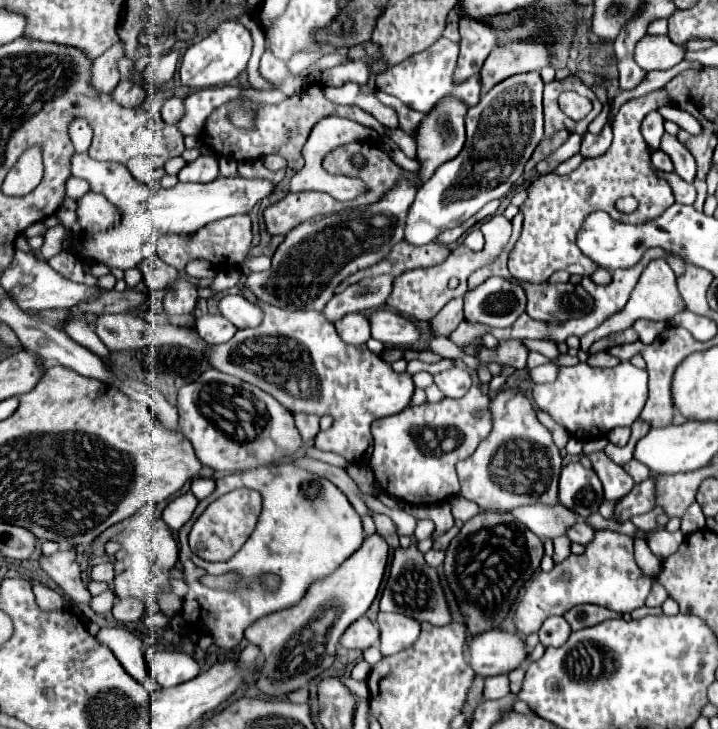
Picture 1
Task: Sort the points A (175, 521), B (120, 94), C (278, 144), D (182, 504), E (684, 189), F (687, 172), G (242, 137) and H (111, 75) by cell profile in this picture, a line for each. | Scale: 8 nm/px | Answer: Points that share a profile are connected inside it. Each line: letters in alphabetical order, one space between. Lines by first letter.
A D
B
C G
E
F
H

